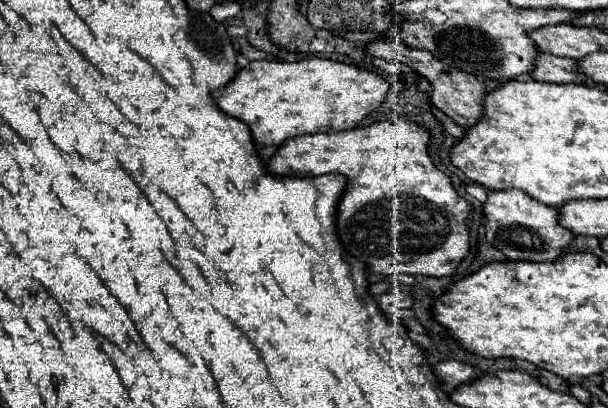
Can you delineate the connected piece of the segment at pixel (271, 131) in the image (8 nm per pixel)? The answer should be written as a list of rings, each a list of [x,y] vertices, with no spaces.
[[[305,58],[299,62],[249,62],[231,84],[215,90],[211,96],[225,114],[239,118],[251,128],[257,144],[279,146],[301,134],[357,128],[363,118],[385,104],[389,92],[391,82],[375,72],[327,58]]]

